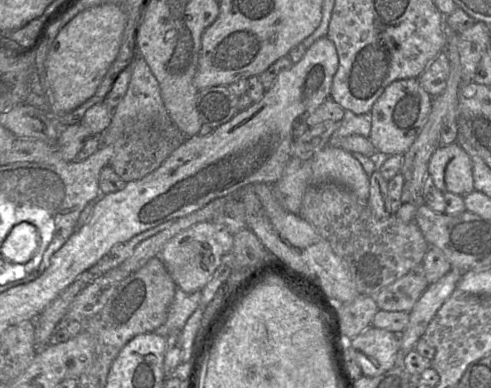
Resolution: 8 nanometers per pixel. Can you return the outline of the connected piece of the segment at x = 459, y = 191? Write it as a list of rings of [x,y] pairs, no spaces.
[[[457,143],[441,145],[428,162],[428,174],[443,193],[465,196],[474,191],[472,160]]]

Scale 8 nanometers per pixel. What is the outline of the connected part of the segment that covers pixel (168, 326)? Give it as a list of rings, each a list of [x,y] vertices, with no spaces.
[[[176,286],[174,299],[168,309],[165,322],[154,332],[168,337],[172,330],[182,330],[186,321],[200,305],[201,291],[186,293]]]

